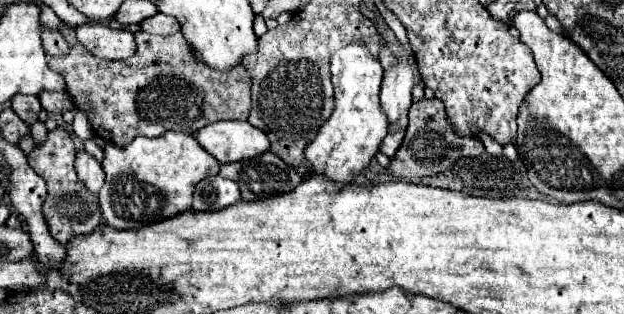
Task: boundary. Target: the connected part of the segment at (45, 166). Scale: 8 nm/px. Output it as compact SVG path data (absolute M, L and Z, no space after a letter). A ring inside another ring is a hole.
M57 126L55 130L51 130L47 134L47 140L41 146L35 146L31 150L29 158L29 166L45 180L47 184L47 198L43 202L43 218L49 226L51 236L59 242L65 244L71 236L79 236L79 234L89 234L91 230L95 230L101 224L101 210L99 204L95 200L95 196L83 186L83 182L79 180L73 162L75 162L75 146L71 140L71 134L63 128Z

